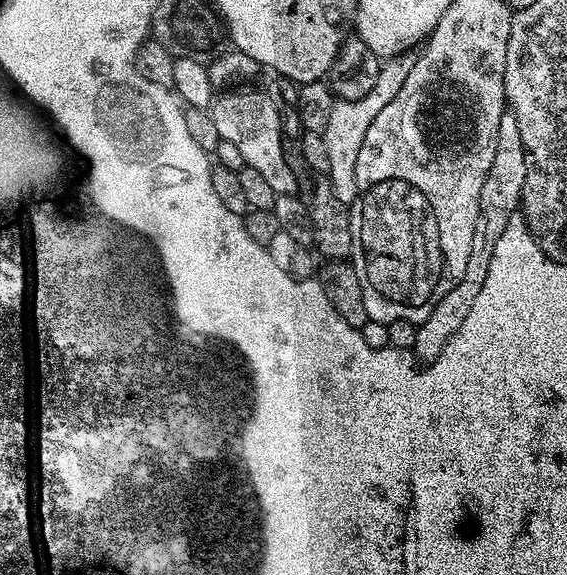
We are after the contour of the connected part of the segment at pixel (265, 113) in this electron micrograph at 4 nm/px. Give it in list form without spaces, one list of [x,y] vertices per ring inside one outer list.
[[[228,88],[212,99],[210,113],[218,128],[220,140],[230,140],[242,152],[246,166],[254,168],[274,188],[277,194],[296,194],[296,177],[284,155],[285,135],[282,133],[282,116],[263,89]]]

